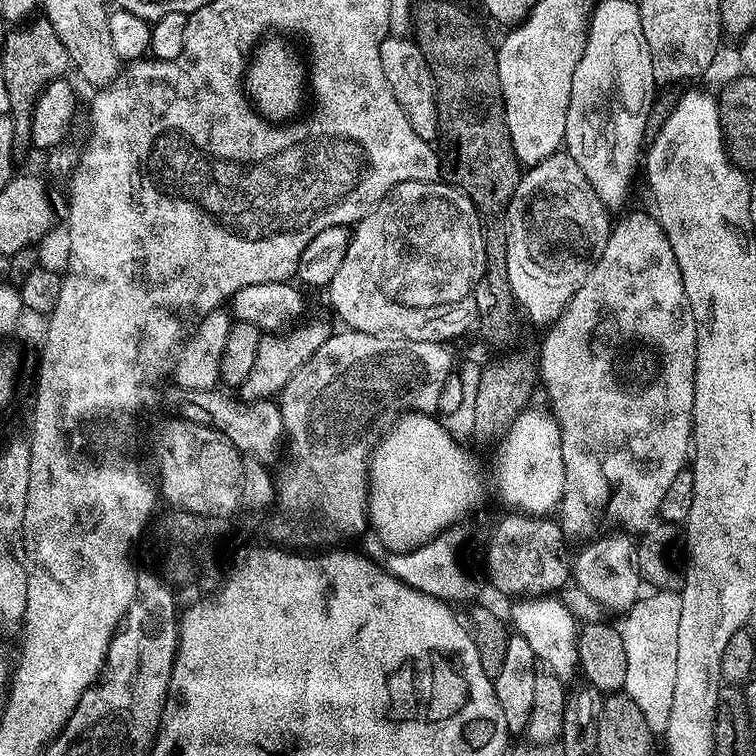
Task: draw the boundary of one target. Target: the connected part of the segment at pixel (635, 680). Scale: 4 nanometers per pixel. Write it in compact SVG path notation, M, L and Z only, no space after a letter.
M656 590L640 597L623 615L624 624L620 626L628 663L624 691L637 703L654 732L663 731L673 706L680 618L679 595L672 590Z

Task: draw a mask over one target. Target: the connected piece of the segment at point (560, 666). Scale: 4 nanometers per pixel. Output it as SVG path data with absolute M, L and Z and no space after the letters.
M552 596L520 598L513 604L516 605L512 608L511 627L522 638L526 638L526 642L530 642L537 661L547 671L554 673L559 680L571 682L575 676L577 678L581 671L579 662L581 629L577 620L570 614L570 610L566 610L566 606L562 606L562 602Z

